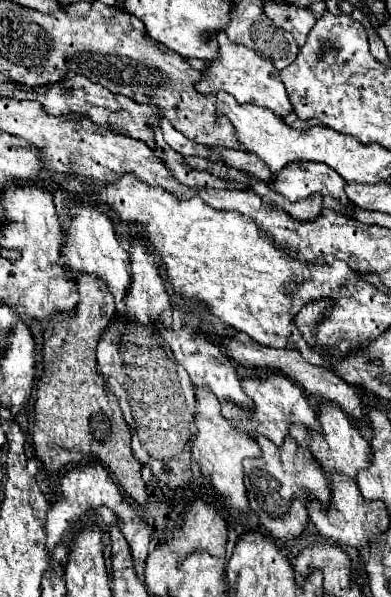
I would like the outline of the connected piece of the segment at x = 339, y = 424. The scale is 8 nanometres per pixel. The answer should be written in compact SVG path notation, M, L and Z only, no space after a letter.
M321 403L317 407L317 421L321 423L321 431L313 433L303 425L289 425L289 435L301 445L311 449L311 453L315 455L315 459L319 461L319 465L323 467L325 475L331 473L343 473L347 477L355 477L359 469L369 465L369 457L371 457L371 447L369 441L361 435L361 431L357 429L357 425L349 419L349 415L337 407L335 403Z

